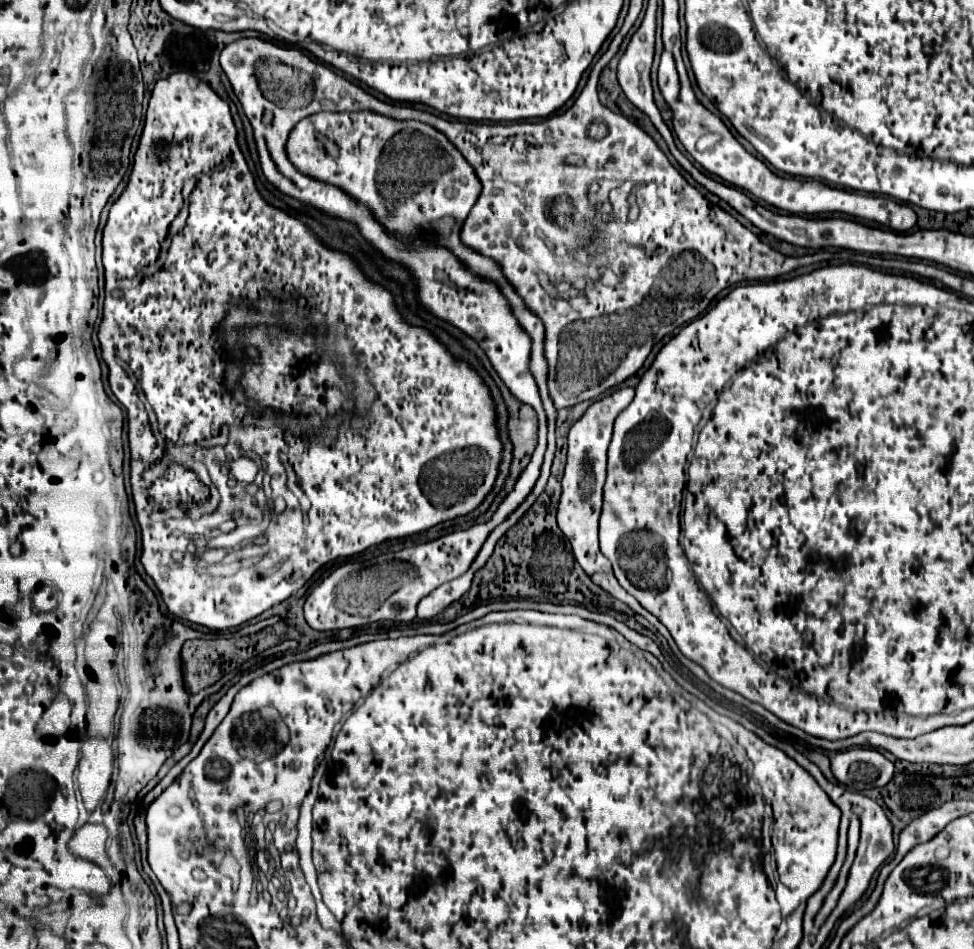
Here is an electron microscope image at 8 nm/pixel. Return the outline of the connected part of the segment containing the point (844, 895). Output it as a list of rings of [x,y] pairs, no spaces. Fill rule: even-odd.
[[[759,730],[757,734],[759,734],[765,742],[769,742],[769,744],[781,748],[781,750],[783,750],[787,756],[791,756],[801,768],[805,768],[805,770],[817,780],[817,784],[825,790],[825,794],[831,798],[831,802],[833,802],[835,806],[839,806],[841,812],[853,812],[853,810],[859,810],[859,820],[861,820],[861,838],[859,838],[857,856],[855,856],[855,862],[853,862],[853,866],[851,866],[851,872],[849,872],[849,878],[847,878],[847,886],[845,886],[845,890],[841,892],[841,898],[839,898],[835,910],[829,914],[829,918],[827,918],[825,924],[823,924],[823,928],[827,928],[827,932],[831,932],[833,930],[833,924],[836,924],[837,921],[841,919],[841,914],[843,914],[849,906],[853,906],[853,904],[863,896],[863,892],[867,890],[867,886],[869,886],[869,882],[871,882],[873,872],[875,872],[875,870],[877,870],[877,868],[879,868],[879,866],[881,866],[881,864],[893,854],[895,846],[893,846],[893,828],[891,828],[891,822],[887,820],[883,808],[881,808],[877,802],[873,802],[871,798],[867,798],[867,796],[863,796],[863,794],[849,792],[849,790],[845,790],[845,788],[839,786],[839,784],[831,784],[831,782],[821,774],[821,770],[819,770],[813,762],[809,762],[803,754],[799,754],[793,746],[789,746],[789,744],[785,744],[785,742],[777,740],[777,738],[773,738],[773,736],[767,734],[765,730]]]

